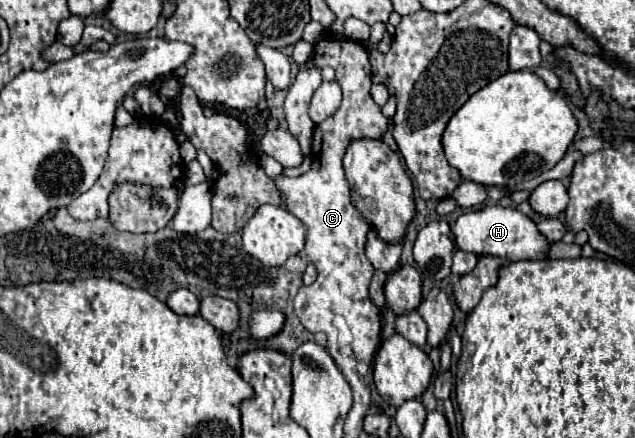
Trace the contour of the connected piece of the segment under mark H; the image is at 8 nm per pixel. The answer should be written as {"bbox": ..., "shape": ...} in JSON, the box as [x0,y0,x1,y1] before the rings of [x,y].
{"bbox":[452,206,548,262],"shape":[[[486,206],[482,210],[464,212],[452,226],[452,232],[460,250],[474,254],[492,254],[506,258],[510,262],[544,260],[544,246],[548,246],[544,234],[536,230],[534,220],[530,220],[516,208],[504,208],[504,206]]]}

